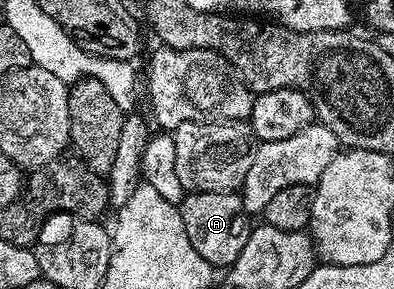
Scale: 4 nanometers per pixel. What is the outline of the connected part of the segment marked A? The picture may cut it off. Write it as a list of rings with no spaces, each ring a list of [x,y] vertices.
[[[188,192],[179,206],[179,214],[183,216],[185,231],[189,235],[189,243],[193,243],[193,251],[197,251],[197,255],[201,255],[201,259],[205,259],[211,265],[229,267],[238,259],[241,251],[245,251],[245,243],[251,234],[253,221],[238,192]]]

